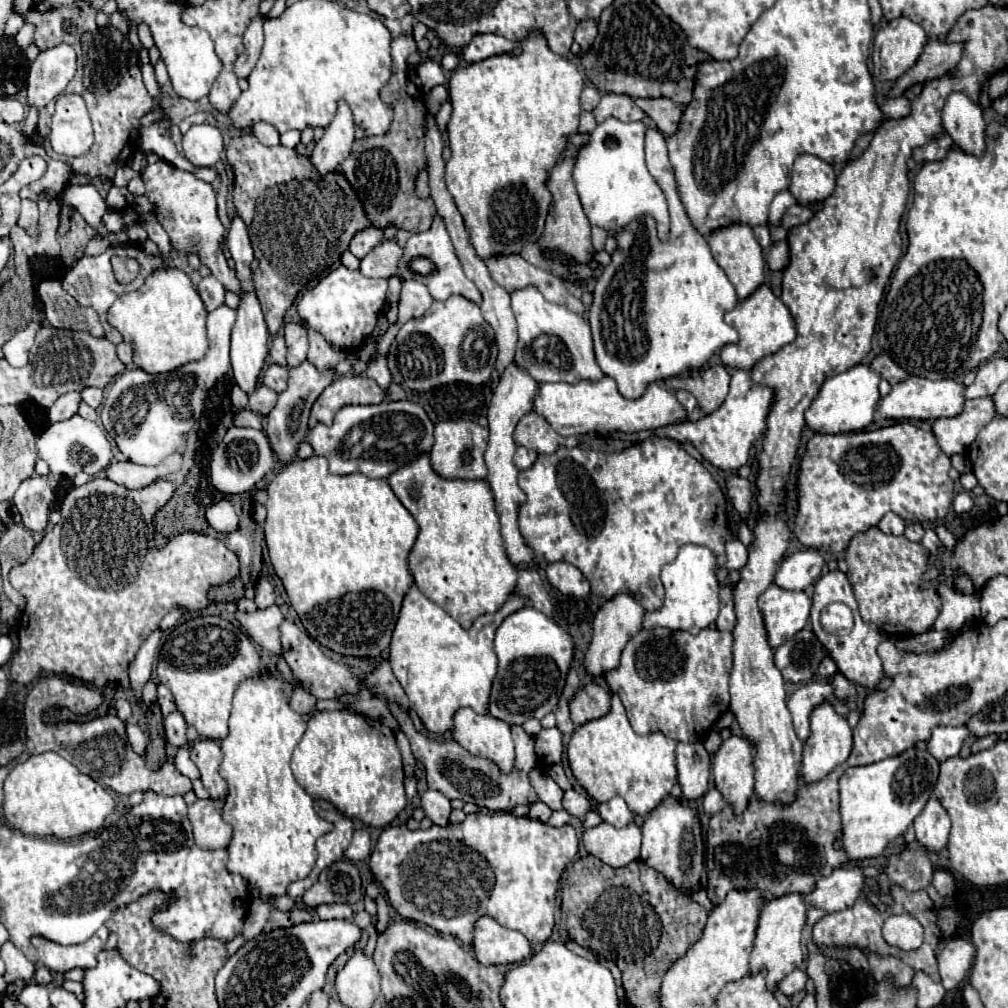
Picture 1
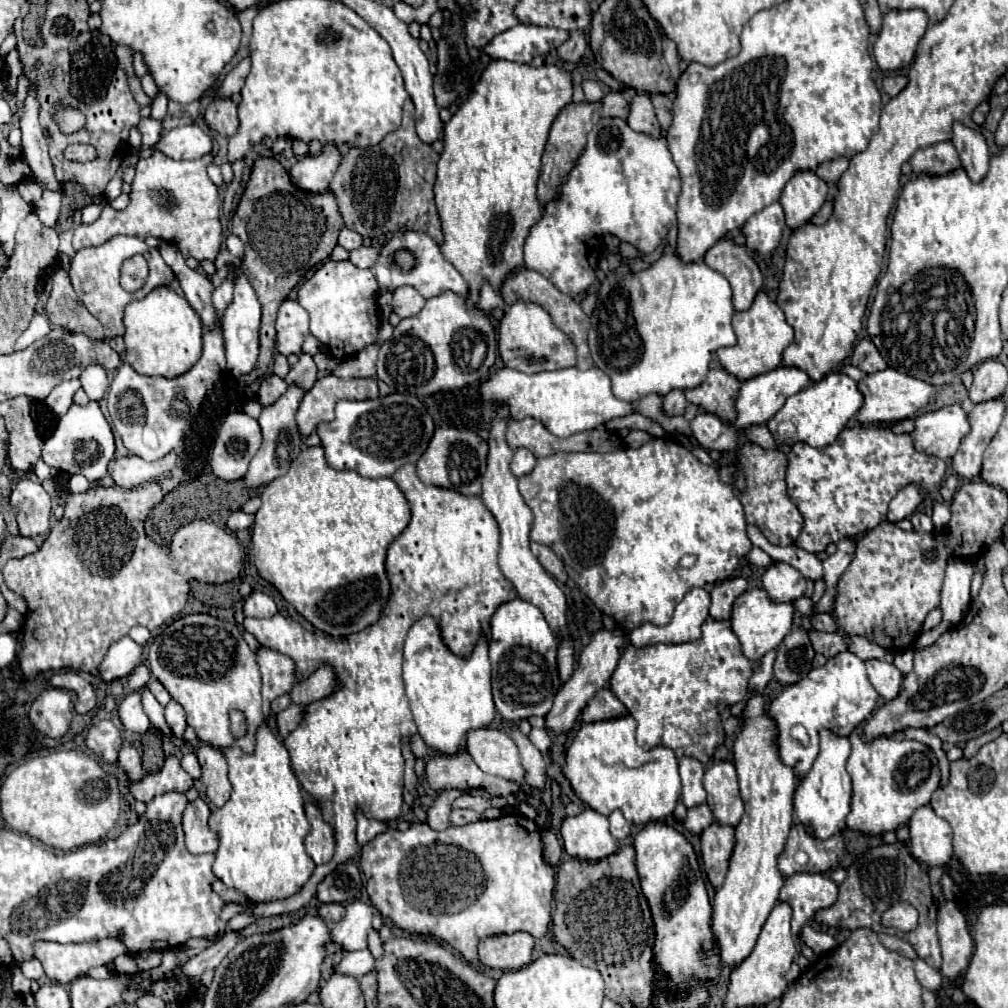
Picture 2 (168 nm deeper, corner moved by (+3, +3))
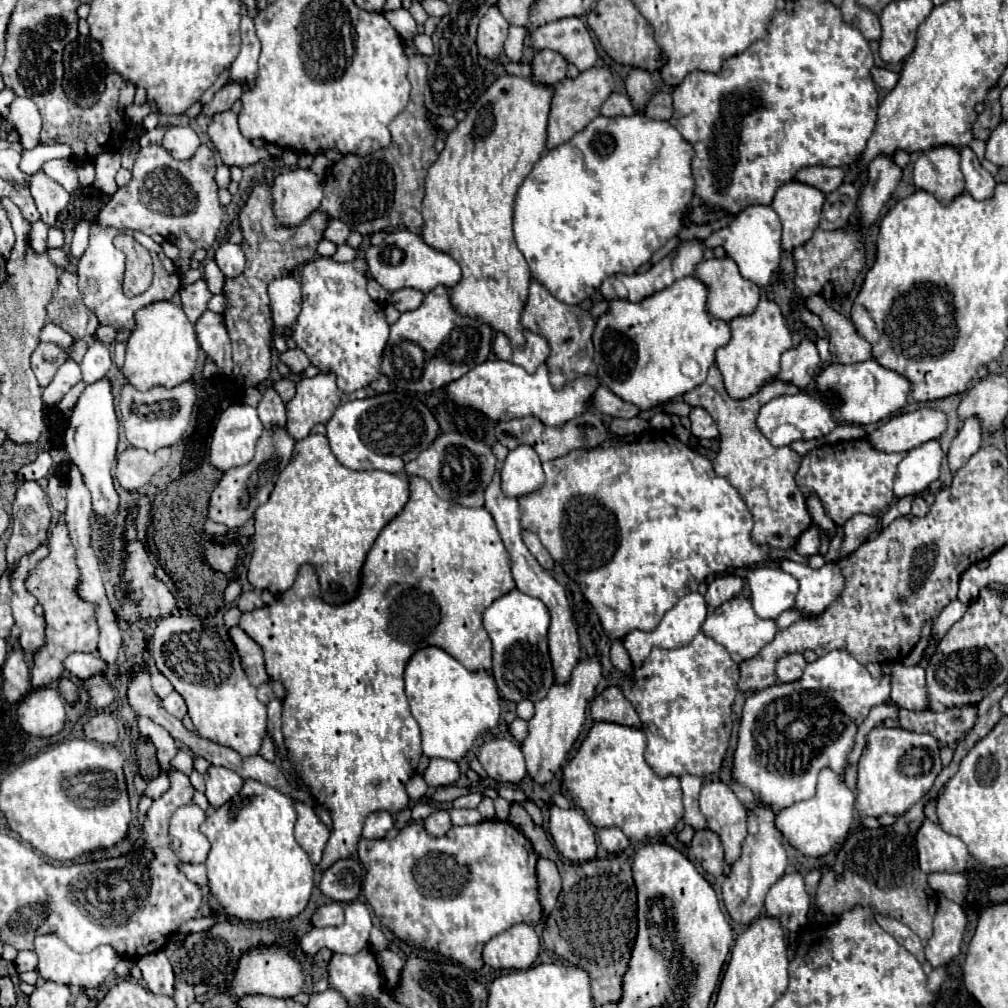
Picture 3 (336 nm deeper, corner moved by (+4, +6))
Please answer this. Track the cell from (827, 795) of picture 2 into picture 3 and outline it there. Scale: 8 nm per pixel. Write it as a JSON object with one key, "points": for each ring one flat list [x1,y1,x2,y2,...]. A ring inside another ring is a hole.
{"points":[[822,768,818,774,816,796,804,802,796,802,788,808,782,808,776,816,776,826,790,840,790,844,806,856,824,856,832,850,836,842,840,842,852,822,854,822,854,792,848,788,844,778,830,768]]}

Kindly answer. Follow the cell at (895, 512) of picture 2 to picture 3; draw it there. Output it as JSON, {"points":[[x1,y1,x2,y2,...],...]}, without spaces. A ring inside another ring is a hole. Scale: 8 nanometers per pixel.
{"points":[[930,440,920,448,912,448,906,458,898,464,898,474,894,480,896,498,916,496,924,492,940,474,942,448,938,440]]}

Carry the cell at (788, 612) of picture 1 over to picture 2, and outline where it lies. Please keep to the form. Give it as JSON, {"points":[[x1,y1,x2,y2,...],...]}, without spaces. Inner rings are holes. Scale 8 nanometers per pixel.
{"points":[[751,589,751,591,741,593,735,599,729,623,731,623,733,633,737,635,737,639,741,643,741,653,749,661,757,663,767,651,771,651,771,649,781,645,783,637,793,627,793,617,795,615,793,615,793,605,791,603,771,603,763,589]]}

